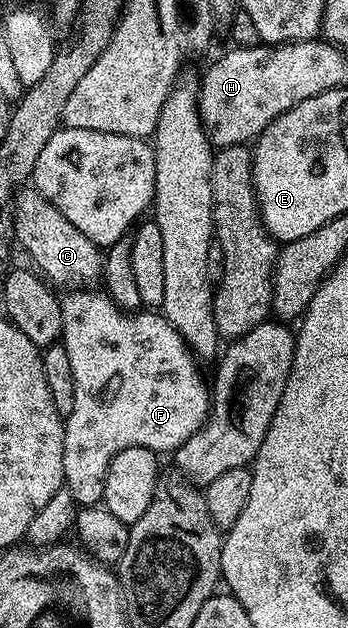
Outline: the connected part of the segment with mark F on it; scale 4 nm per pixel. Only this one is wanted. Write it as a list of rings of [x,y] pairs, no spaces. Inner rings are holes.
[[[75,288],[69,294],[63,294],[61,298],[61,320],[63,321],[63,337],[61,344],[65,352],[69,352],[69,368],[73,368],[73,412],[66,415],[63,423],[63,484],[72,493],[72,498],[77,507],[98,507],[103,500],[103,481],[107,475],[109,464],[117,452],[125,452],[130,446],[149,448],[156,452],[174,452],[189,436],[193,436],[207,422],[211,413],[211,390],[209,382],[199,375],[197,359],[191,353],[191,349],[185,344],[185,340],[169,324],[162,313],[159,312],[128,312],[123,310],[111,299],[106,292],[98,294],[95,288]]]

